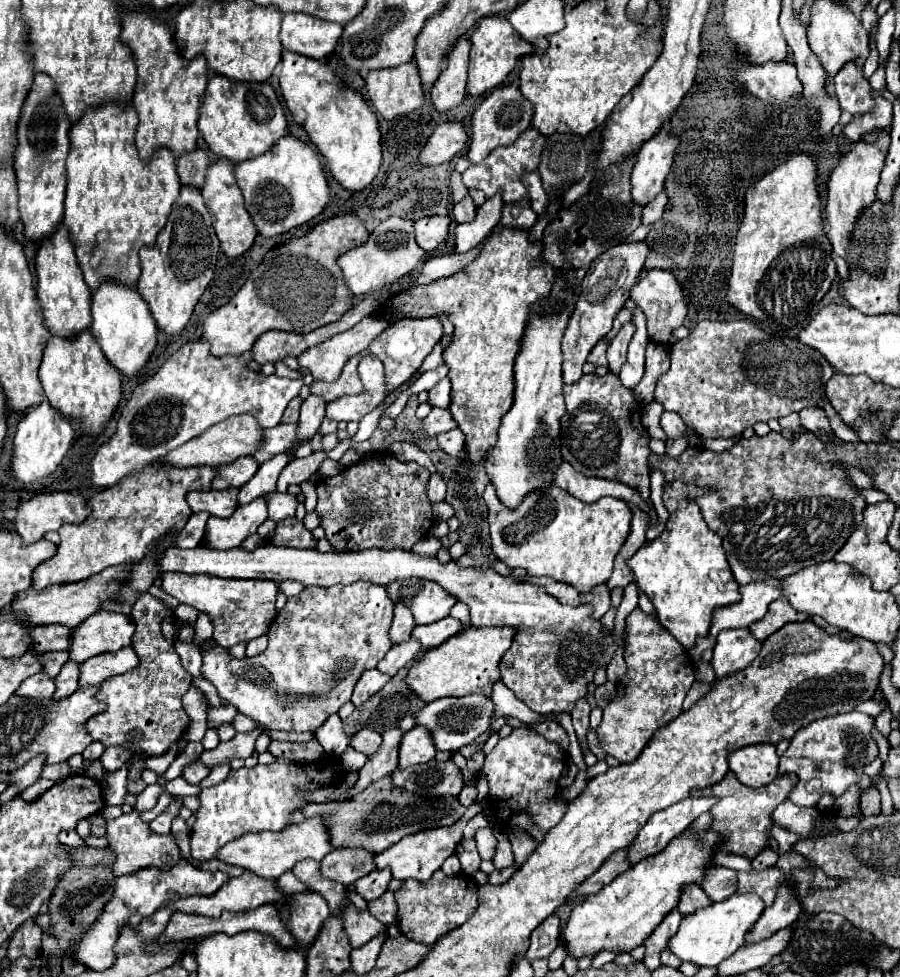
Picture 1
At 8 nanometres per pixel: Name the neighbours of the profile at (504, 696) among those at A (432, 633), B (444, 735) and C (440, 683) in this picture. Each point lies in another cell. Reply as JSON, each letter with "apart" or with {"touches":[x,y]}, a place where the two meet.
{"A":"apart","B":{"touches":[493,710]},"C":{"touches":[492,687]}}

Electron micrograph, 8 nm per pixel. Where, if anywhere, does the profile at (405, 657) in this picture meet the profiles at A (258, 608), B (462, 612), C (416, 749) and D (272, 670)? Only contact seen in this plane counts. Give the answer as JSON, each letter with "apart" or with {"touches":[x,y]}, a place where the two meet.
{"A":"apart","B":"apart","C":"apart","D":{"touches":[384,656]}}

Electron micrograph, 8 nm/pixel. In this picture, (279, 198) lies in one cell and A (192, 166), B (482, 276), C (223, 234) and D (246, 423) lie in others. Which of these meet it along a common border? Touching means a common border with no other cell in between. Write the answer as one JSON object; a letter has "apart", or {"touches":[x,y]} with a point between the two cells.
{"A":"apart","B":"apart","C":{"touches":[243,200]},"D":"apart"}

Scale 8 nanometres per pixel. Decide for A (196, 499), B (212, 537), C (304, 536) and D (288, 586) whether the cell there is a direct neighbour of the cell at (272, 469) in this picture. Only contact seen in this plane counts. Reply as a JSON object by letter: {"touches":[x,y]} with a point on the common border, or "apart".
{"A":{"touches":[236,497]},"B":{"touches":[251,501]},"C":"apart","D":"apart"}

